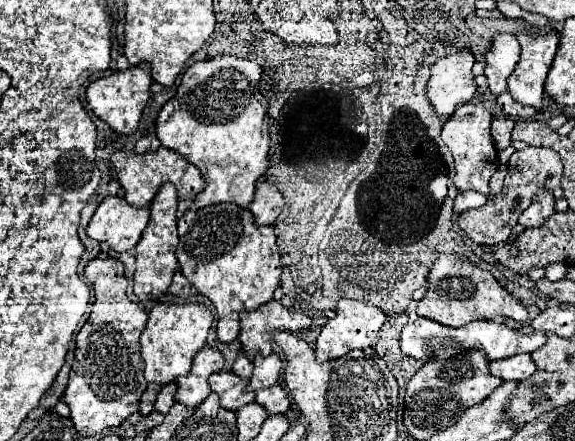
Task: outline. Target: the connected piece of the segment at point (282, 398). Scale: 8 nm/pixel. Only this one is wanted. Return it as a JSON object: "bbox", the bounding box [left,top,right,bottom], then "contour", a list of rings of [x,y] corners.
{"bbox":[256,385,290,415],"contour":[[[280,385],[260,389],[260,391],[256,393],[256,401],[258,401],[262,407],[266,407],[266,411],[268,411],[270,415],[274,415],[274,413],[286,413],[288,407],[290,407],[288,393],[286,393]]]}

